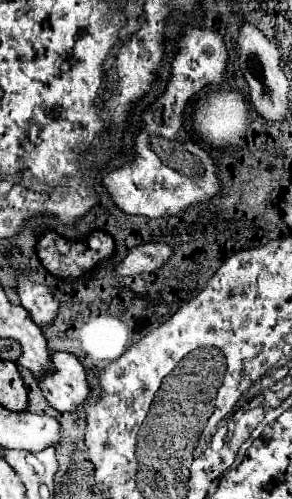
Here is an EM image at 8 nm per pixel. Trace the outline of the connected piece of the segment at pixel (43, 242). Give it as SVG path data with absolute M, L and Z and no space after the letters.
M46 230L38 236L36 242L36 252L40 262L44 264L44 268L64 280L76 280L78 276L82 276L86 270L92 270L100 260L112 256L114 252L114 240L110 234L106 234L104 230L96 230L94 234L86 236L86 244L84 240L66 240L62 238L56 230Z

